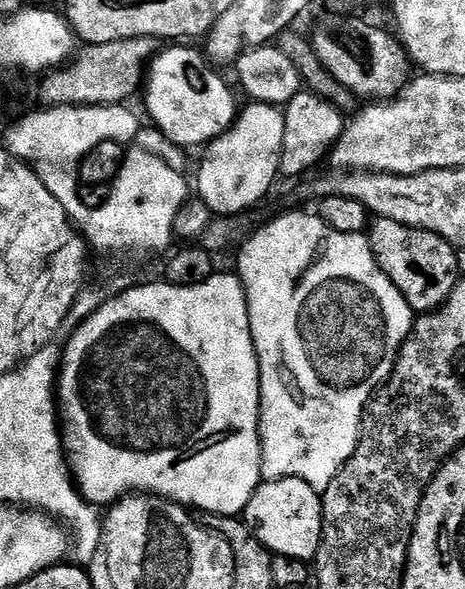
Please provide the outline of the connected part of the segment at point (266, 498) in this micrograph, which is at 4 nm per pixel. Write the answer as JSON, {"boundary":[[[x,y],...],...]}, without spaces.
{"boundary":[[[282,477],[276,481],[264,480],[256,487],[241,517],[251,528],[251,534],[271,553],[292,557],[298,561],[314,562],[315,552],[323,542],[323,499],[320,490],[309,487],[309,483],[296,477]]]}

